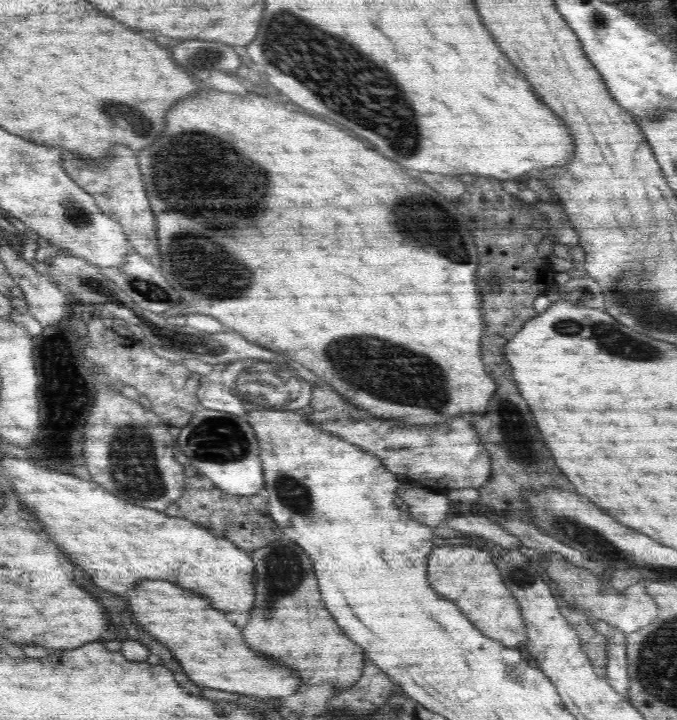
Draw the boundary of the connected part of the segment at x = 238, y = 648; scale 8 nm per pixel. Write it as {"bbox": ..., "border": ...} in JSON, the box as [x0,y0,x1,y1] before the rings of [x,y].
{"bbox":[130,580,302,698],"border":[[[142,580],[131,588],[130,610],[146,632],[174,652],[188,678],[196,684],[262,698],[292,696],[302,686],[302,679],[294,670],[252,652],[240,628],[228,622],[224,612],[216,610],[210,599],[198,593],[165,580]]]}

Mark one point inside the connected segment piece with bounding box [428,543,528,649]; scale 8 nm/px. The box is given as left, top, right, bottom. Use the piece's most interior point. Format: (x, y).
(467, 575)

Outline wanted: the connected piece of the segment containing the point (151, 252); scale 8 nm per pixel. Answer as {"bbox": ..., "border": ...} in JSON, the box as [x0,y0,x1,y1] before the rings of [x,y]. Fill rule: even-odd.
{"bbox":[62,146,161,268],"border":[[[116,146],[112,150],[112,164],[94,165],[86,164],[86,161],[74,156],[74,154],[64,152],[62,154],[62,168],[66,174],[82,188],[87,194],[90,194],[98,208],[109,217],[118,221],[122,225],[124,233],[128,237],[131,248],[148,260],[154,267],[161,268],[161,256],[159,252],[158,235],[156,235],[156,221],[154,220],[154,211],[150,206],[150,201],[146,195],[141,170],[138,170],[138,160],[136,154],[130,152],[126,146]],[[126,160],[126,164],[122,162]]]}

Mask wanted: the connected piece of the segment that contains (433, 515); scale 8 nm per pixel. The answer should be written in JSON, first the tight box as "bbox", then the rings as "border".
{"bbox":[397,486,454,527],"border":[[[415,486],[413,489],[398,490],[397,496],[402,498],[410,517],[431,527],[441,524],[454,512],[454,504],[445,493]]]}

